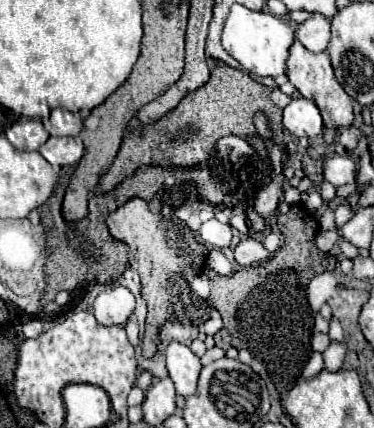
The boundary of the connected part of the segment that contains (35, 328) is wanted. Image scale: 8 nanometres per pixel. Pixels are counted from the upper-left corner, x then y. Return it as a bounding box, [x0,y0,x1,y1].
[23,320,43,338]

